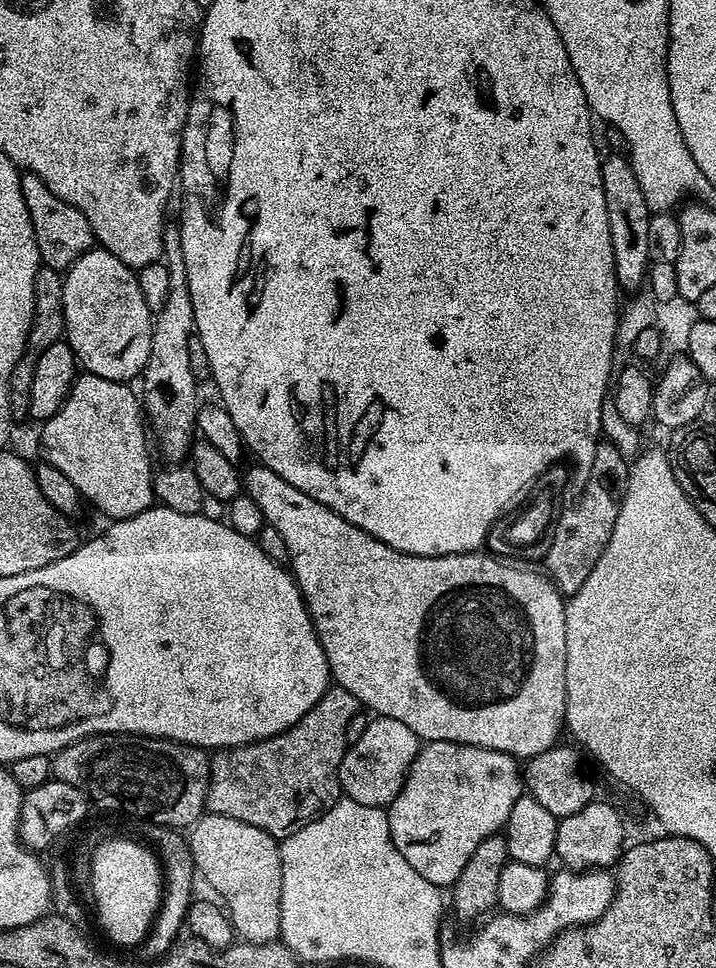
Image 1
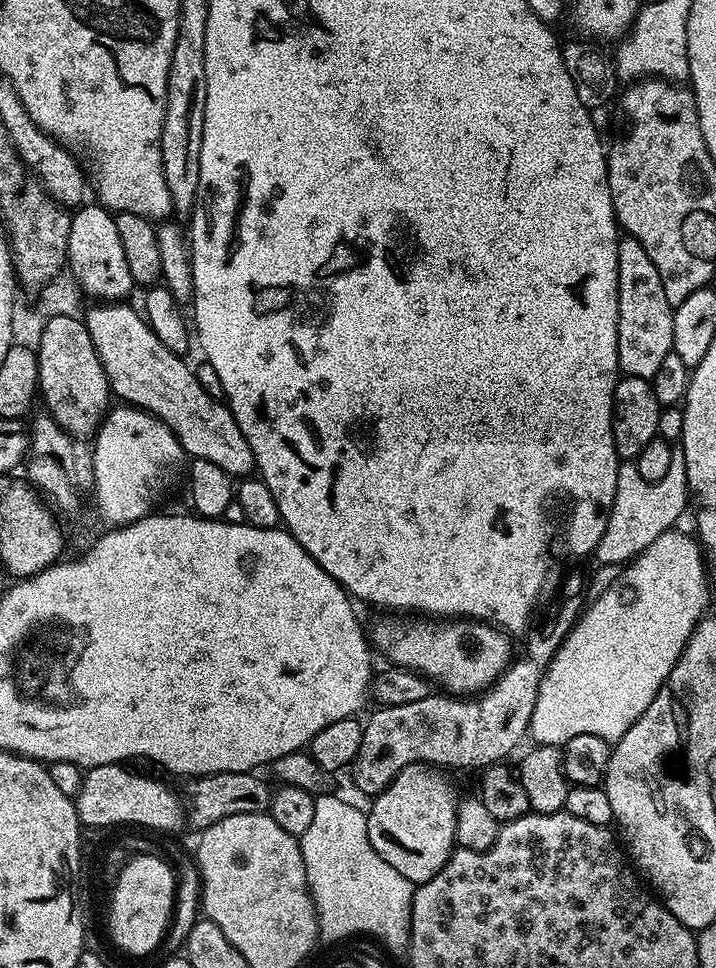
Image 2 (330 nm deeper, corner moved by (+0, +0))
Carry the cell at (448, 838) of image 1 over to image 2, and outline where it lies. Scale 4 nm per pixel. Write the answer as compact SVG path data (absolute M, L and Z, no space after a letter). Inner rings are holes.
M406 766L406 770L399 772L390 782L390 786L386 786L386 790L375 796L371 801L372 809L369 807L366 812L370 846L374 846L374 850L378 850L378 854L382 854L382 858L386 858L386 862L390 862L390 866L394 866L394 870L398 870L398 874L402 874L402 878L409 880L413 886L425 884L427 880L434 878L434 874L438 874L438 870L446 866L456 844L458 799L456 800L451 782L444 776L447 775L435 766Z

